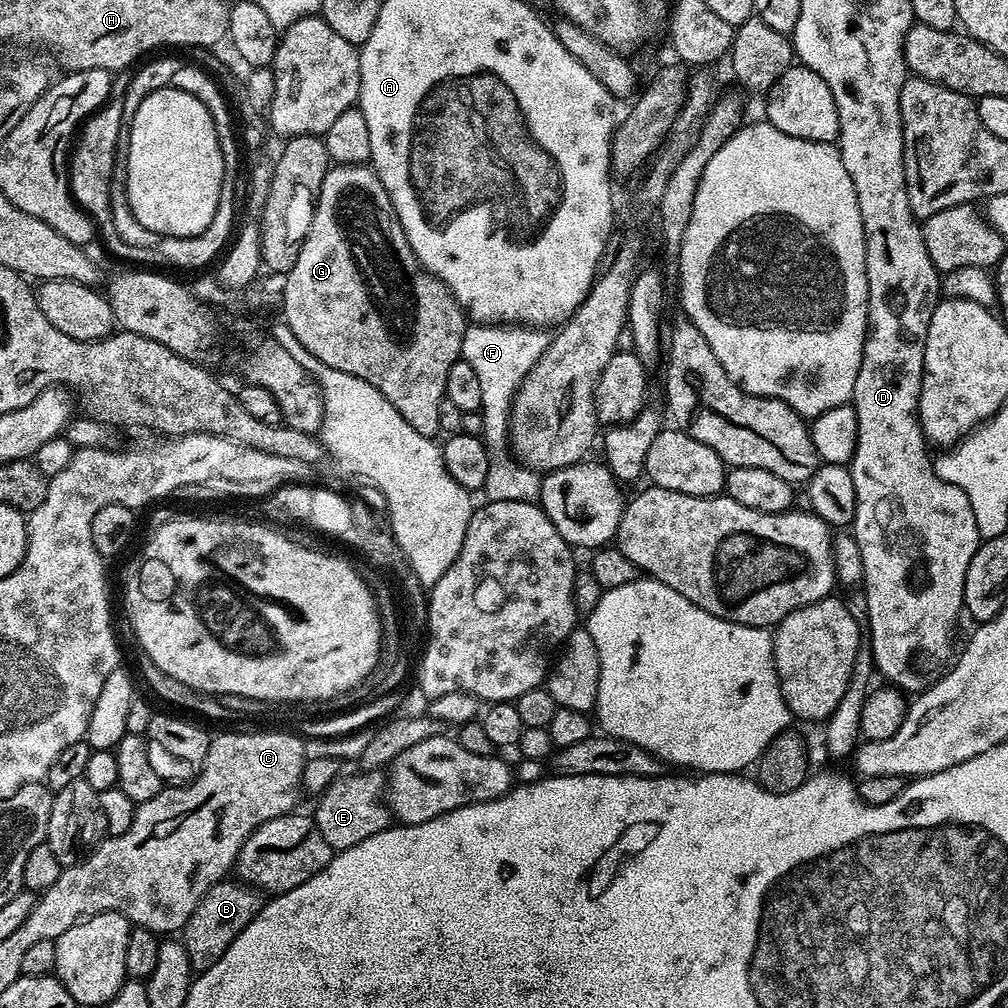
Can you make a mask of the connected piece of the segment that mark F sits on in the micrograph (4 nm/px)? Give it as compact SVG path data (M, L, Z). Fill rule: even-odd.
M473 323L465 327L462 338L461 357L470 362L471 368L480 379L482 389L482 437L486 454L490 458L490 470L486 470L486 482L482 489L488 500L498 502L530 502L540 499L541 473L534 468L517 466L510 459L510 441L508 439L508 419L512 409L512 400L524 381L524 376L542 358L550 336L547 331L536 326L505 326L502 324Z

